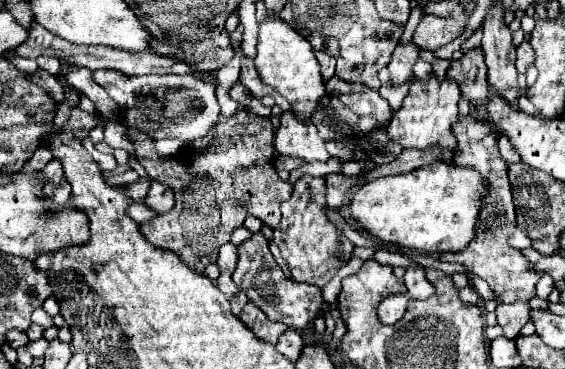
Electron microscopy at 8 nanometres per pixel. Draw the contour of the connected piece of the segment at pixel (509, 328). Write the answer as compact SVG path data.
M514 302L514 304L500 304L496 308L496 318L498 324L504 330L504 336L508 340L514 340L518 336L518 332L522 330L522 326L528 322L530 318L530 306L526 302Z

